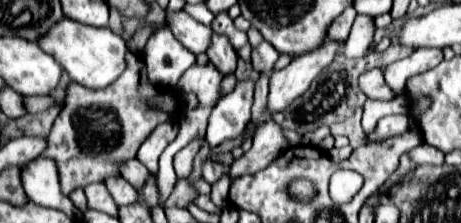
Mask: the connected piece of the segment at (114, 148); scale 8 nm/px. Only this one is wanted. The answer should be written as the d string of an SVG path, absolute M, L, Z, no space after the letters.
M126 52L126 72L122 72L110 88L90 90L74 82L68 84L64 106L54 120L48 136L48 148L42 154L56 160L60 170L60 186L66 196L76 188L86 188L86 184L120 176L120 164L136 158L138 148L152 134L152 130L174 118L170 112L162 112L162 108L150 108L150 104L146 104L154 92L162 90L150 84L146 64L134 52Z

